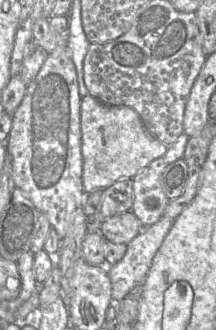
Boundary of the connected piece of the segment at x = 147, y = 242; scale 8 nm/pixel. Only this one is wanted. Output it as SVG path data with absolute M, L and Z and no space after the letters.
M162 217L127 244L124 257L106 270L112 284L112 298L121 301L135 286L143 285L153 258L175 219Z

